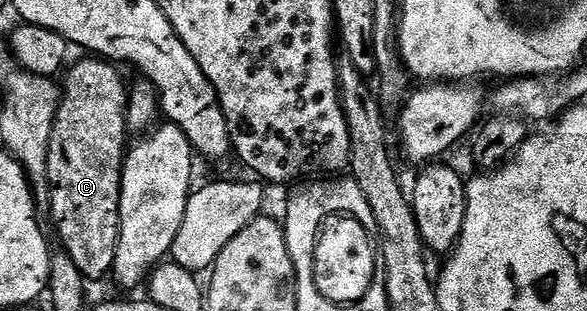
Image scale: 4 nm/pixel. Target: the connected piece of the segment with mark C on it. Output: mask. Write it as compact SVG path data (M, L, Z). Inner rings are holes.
M86 56L83 62L78 62L74 67L69 67L70 75L63 81L60 86L61 94L56 112L56 120L52 128L52 136L50 137L50 147L48 148L48 164L46 165L46 181L50 183L50 200L48 209L54 217L54 222L58 225L58 238L62 241L61 249L72 260L72 264L76 264L76 268L87 280L93 278L102 278L111 273L114 269L114 261L116 260L116 248L118 247L118 237L120 236L120 196L122 195L122 163L125 159L128 149L128 141L126 142L126 134L128 135L128 127L126 124L126 100L128 97L128 82L122 79L122 74L117 65L113 61L103 60L98 56Z

